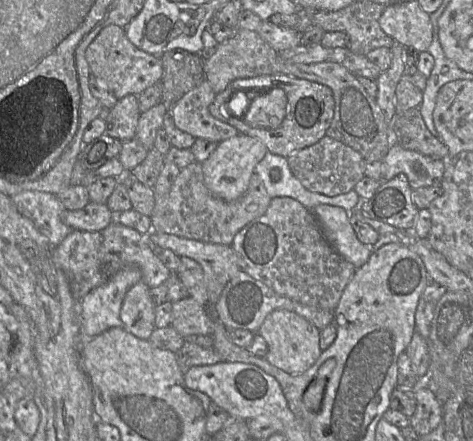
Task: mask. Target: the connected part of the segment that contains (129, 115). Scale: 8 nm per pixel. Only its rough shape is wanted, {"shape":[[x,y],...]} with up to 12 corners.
{"shape":[[129,94],[104,115],[104,134],[135,138],[140,117],[138,96]]}

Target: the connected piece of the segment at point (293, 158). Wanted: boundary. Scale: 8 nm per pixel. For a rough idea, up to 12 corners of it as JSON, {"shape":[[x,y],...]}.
{"shape":[[329,136],[290,155],[304,188],[329,197],[365,176],[362,156]]}

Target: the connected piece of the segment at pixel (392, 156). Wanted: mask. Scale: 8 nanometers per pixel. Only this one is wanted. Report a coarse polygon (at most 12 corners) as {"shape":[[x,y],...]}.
{"shape":[[391,145],[382,181],[404,174],[413,190],[441,185],[447,163]]}

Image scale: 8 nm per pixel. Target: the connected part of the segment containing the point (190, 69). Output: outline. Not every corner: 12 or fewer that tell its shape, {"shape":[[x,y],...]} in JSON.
{"shape":[[200,54],[161,55],[167,111],[204,78]]}

